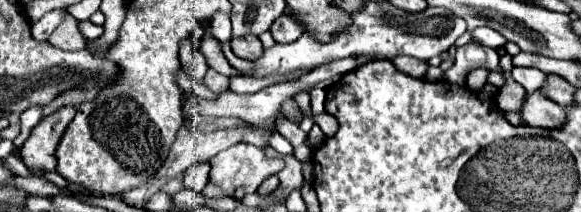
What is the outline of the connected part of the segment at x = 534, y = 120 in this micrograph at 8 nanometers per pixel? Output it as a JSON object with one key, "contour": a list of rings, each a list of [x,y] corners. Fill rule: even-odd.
{"contour":[[[541,92],[527,94],[523,100],[523,106],[519,110],[519,116],[529,126],[541,126],[541,128],[557,128],[565,122],[565,110],[557,102],[549,100]]]}

